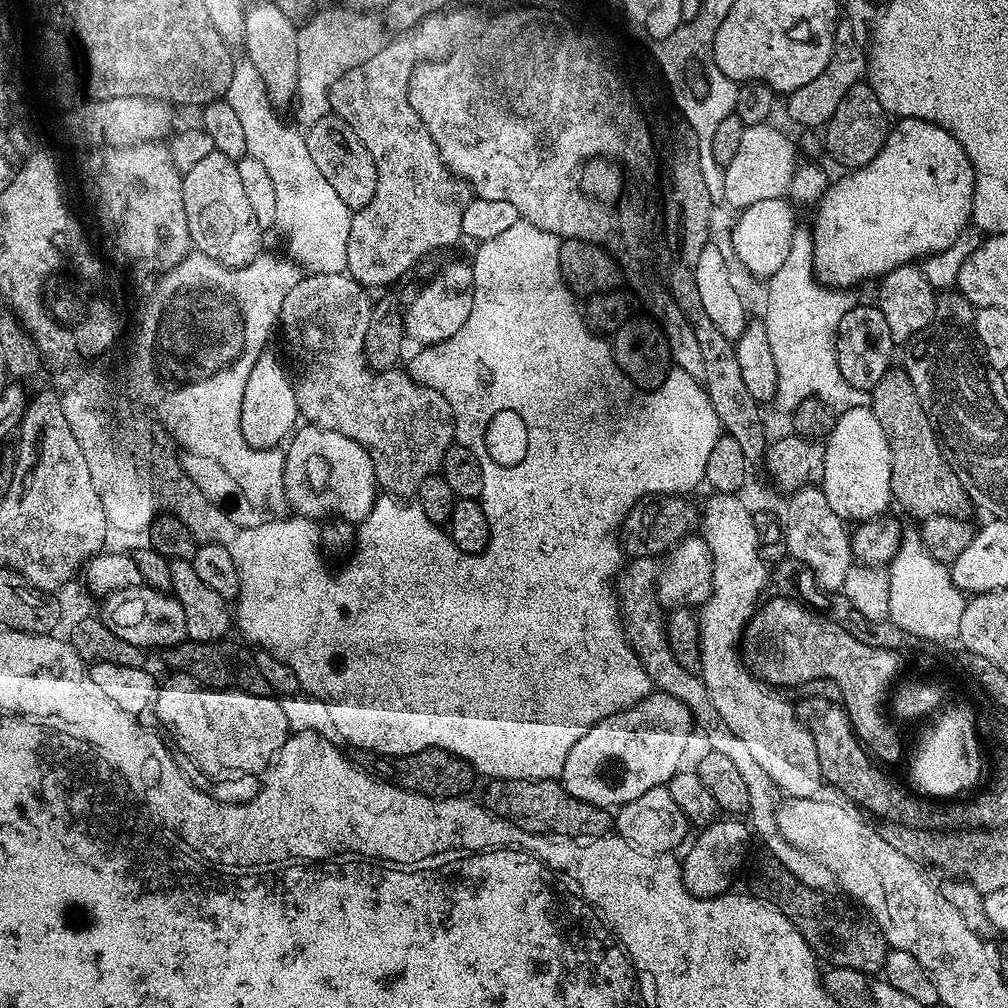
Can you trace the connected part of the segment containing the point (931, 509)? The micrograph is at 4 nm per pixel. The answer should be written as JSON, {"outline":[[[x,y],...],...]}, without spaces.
{"outline":[[[907,367],[889,368],[882,376],[882,382],[878,382],[871,393],[872,413],[874,418],[878,418],[882,430],[886,430],[886,442],[890,442],[890,486],[893,501],[897,505],[900,503],[910,515],[917,516],[917,521],[920,522],[927,520],[929,516],[963,517],[968,508],[969,496],[965,481],[958,478],[945,458],[940,438],[922,410],[922,402],[910,382]]]}

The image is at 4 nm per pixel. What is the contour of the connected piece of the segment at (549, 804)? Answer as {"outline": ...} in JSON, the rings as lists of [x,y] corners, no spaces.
{"outline":[[[559,779],[554,780],[494,780],[487,785],[488,788],[488,801],[486,801],[486,807],[489,812],[494,816],[501,816],[503,820],[508,820],[516,828],[521,828],[523,832],[539,832],[541,834],[547,833],[551,830],[553,833],[561,836],[570,836],[573,838],[591,838],[593,836],[606,836],[613,831],[614,828],[614,816],[611,811],[607,808],[599,808],[594,806],[590,802],[582,802],[578,798],[574,798],[566,789],[564,785],[560,783]]]}

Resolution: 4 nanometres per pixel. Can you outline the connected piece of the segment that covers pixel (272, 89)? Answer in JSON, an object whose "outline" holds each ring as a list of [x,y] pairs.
{"outline":[[[264,2],[257,8],[249,7],[245,11],[246,30],[244,31],[244,42],[242,45],[243,55],[258,70],[259,77],[266,84],[266,90],[269,92],[269,100],[277,109],[284,110],[284,107],[291,105],[296,100],[296,87],[298,86],[298,32],[297,25],[290,22],[290,18],[286,18],[286,14],[282,14],[282,10],[278,10],[278,6],[274,6],[270,2]]]}

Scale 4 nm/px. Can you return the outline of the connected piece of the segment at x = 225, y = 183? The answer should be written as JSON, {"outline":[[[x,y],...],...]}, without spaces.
{"outline":[[[214,151],[182,173],[182,202],[186,206],[186,226],[190,230],[195,251],[214,258],[214,262],[224,268],[241,268],[261,255],[260,243],[263,242],[265,233],[258,226],[258,218],[254,218],[254,206],[250,206],[250,198],[242,186],[236,161],[226,158],[226,154]]]}

